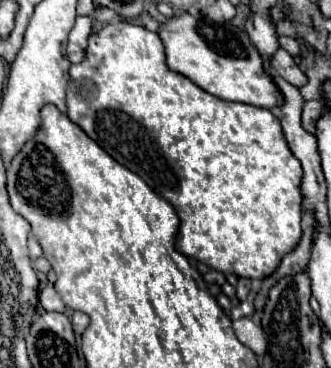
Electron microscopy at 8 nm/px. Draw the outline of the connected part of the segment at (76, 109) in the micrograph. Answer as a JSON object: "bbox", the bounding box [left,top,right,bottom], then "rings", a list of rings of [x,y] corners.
{"bbox":[67,20,303,280],"rings":[[[123,20],[105,26],[97,34],[91,34],[87,58],[81,64],[71,66],[71,70],[69,70],[67,110],[69,110],[67,116],[71,122],[75,122],[91,140],[95,140],[113,160],[117,160],[119,164],[125,164],[125,168],[129,168],[131,172],[135,172],[137,176],[147,180],[149,188],[155,190],[159,196],[163,196],[175,208],[175,212],[181,220],[181,228],[179,228],[179,236],[177,236],[181,254],[193,256],[193,258],[201,260],[203,264],[211,266],[213,270],[223,272],[223,274],[237,274],[241,278],[263,280],[263,278],[271,276],[277,270],[277,266],[281,264],[283,256],[289,254],[299,244],[299,240],[303,236],[303,230],[301,230],[301,216],[303,216],[301,176],[303,176],[303,168],[301,168],[299,160],[291,154],[287,140],[281,132],[279,120],[267,108],[257,108],[257,106],[249,106],[249,104],[221,100],[217,96],[207,94],[199,86],[195,86],[189,78],[185,78],[177,72],[171,72],[165,64],[165,50],[163,50],[163,42],[161,42],[159,34],[149,32],[149,30],[135,26],[131,22],[123,22]]]}

